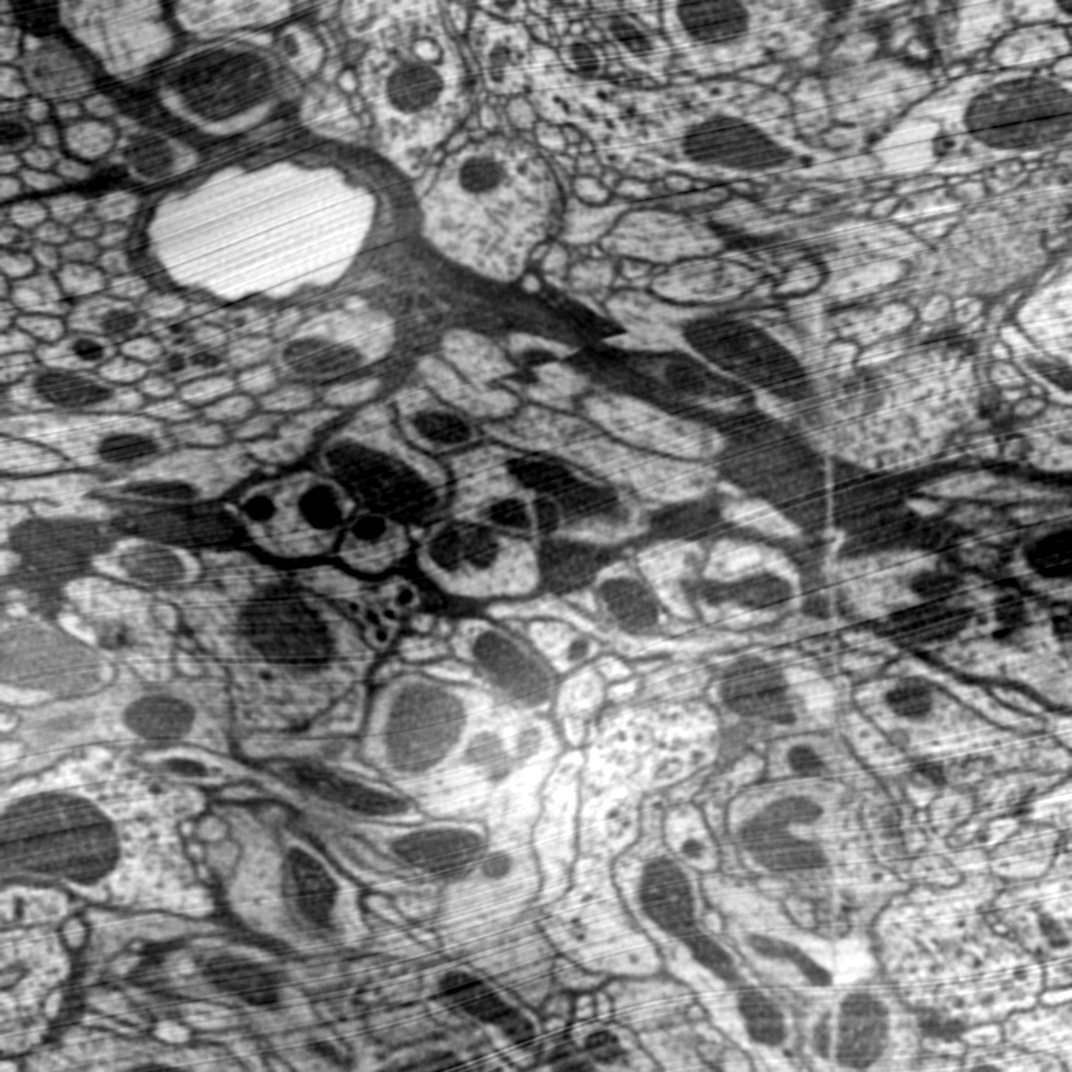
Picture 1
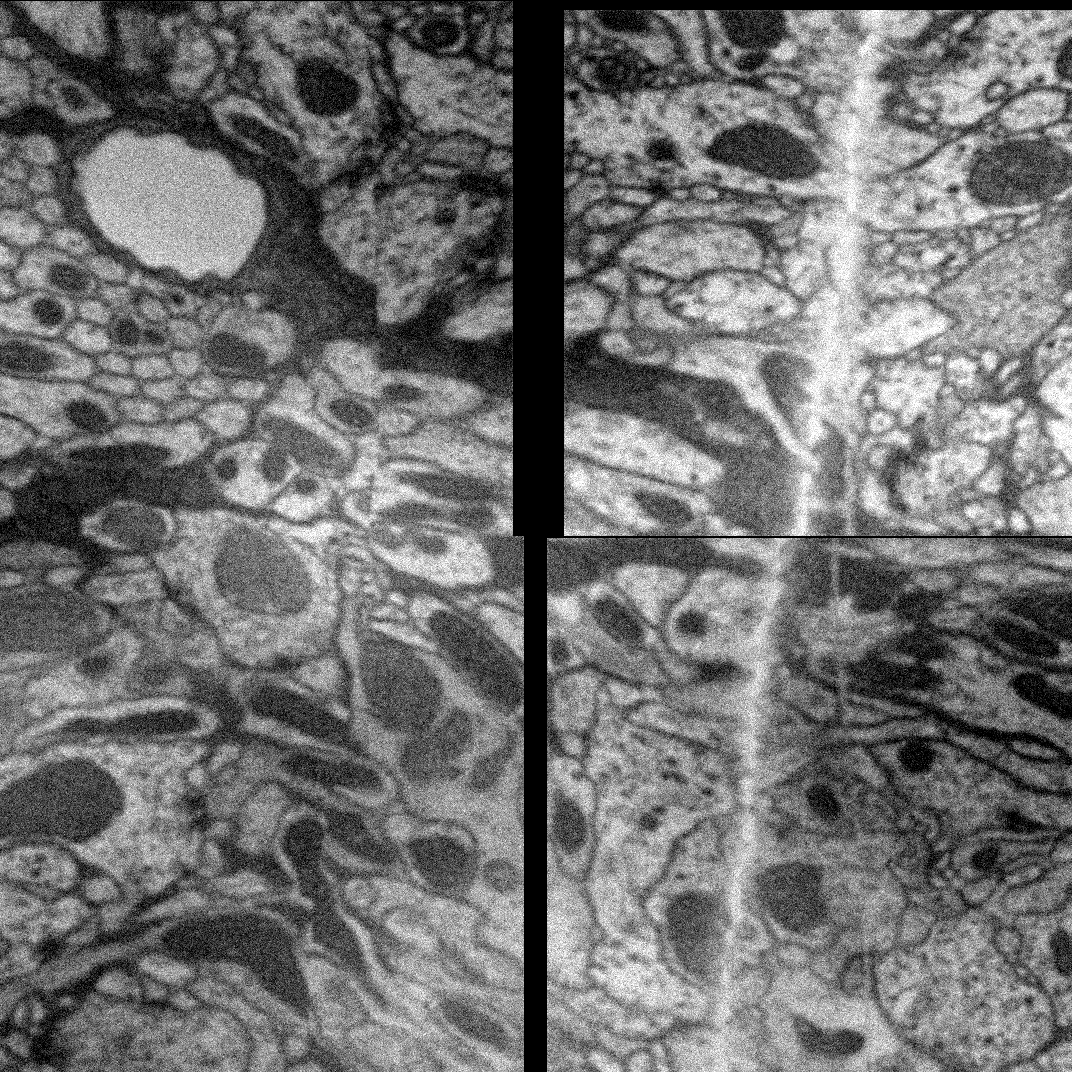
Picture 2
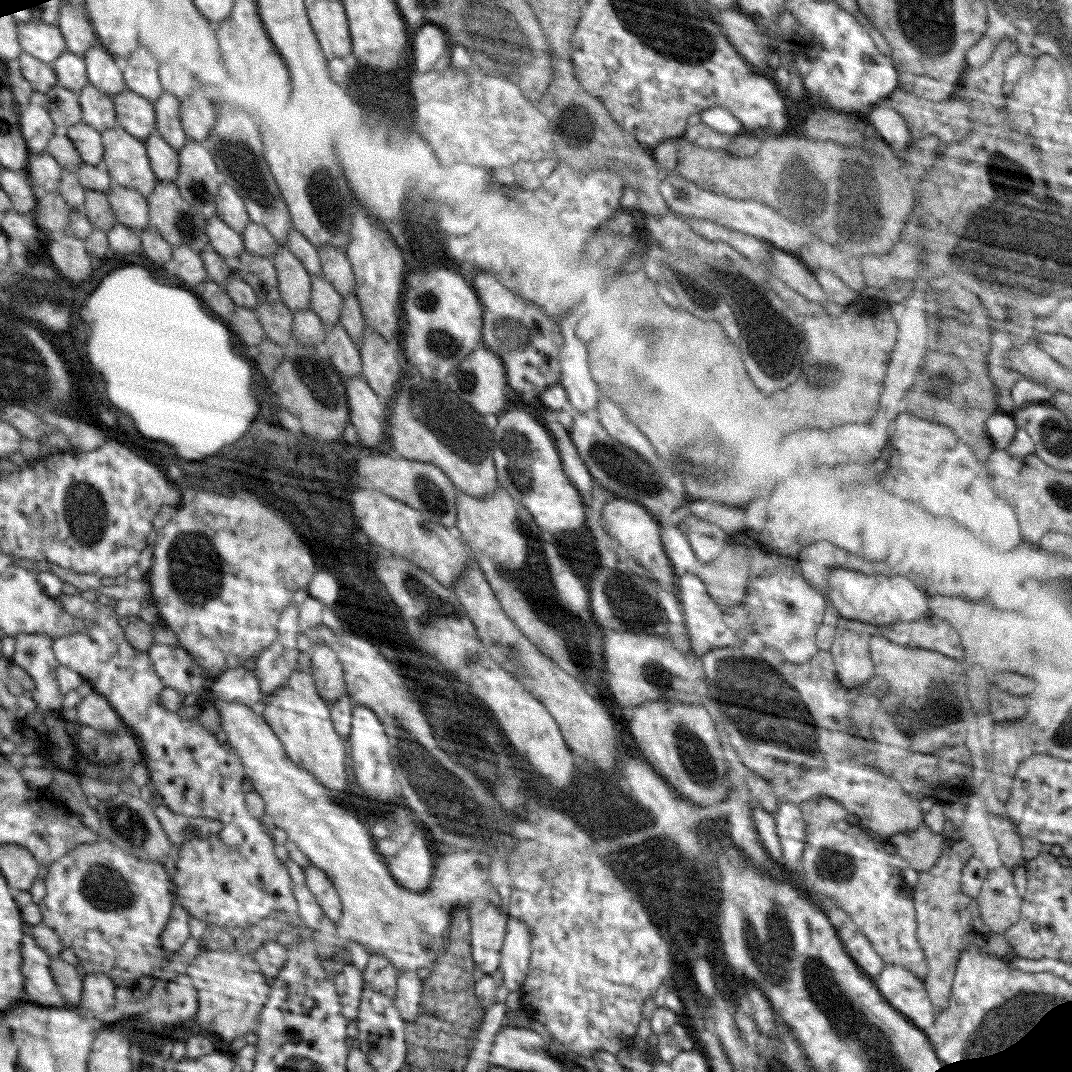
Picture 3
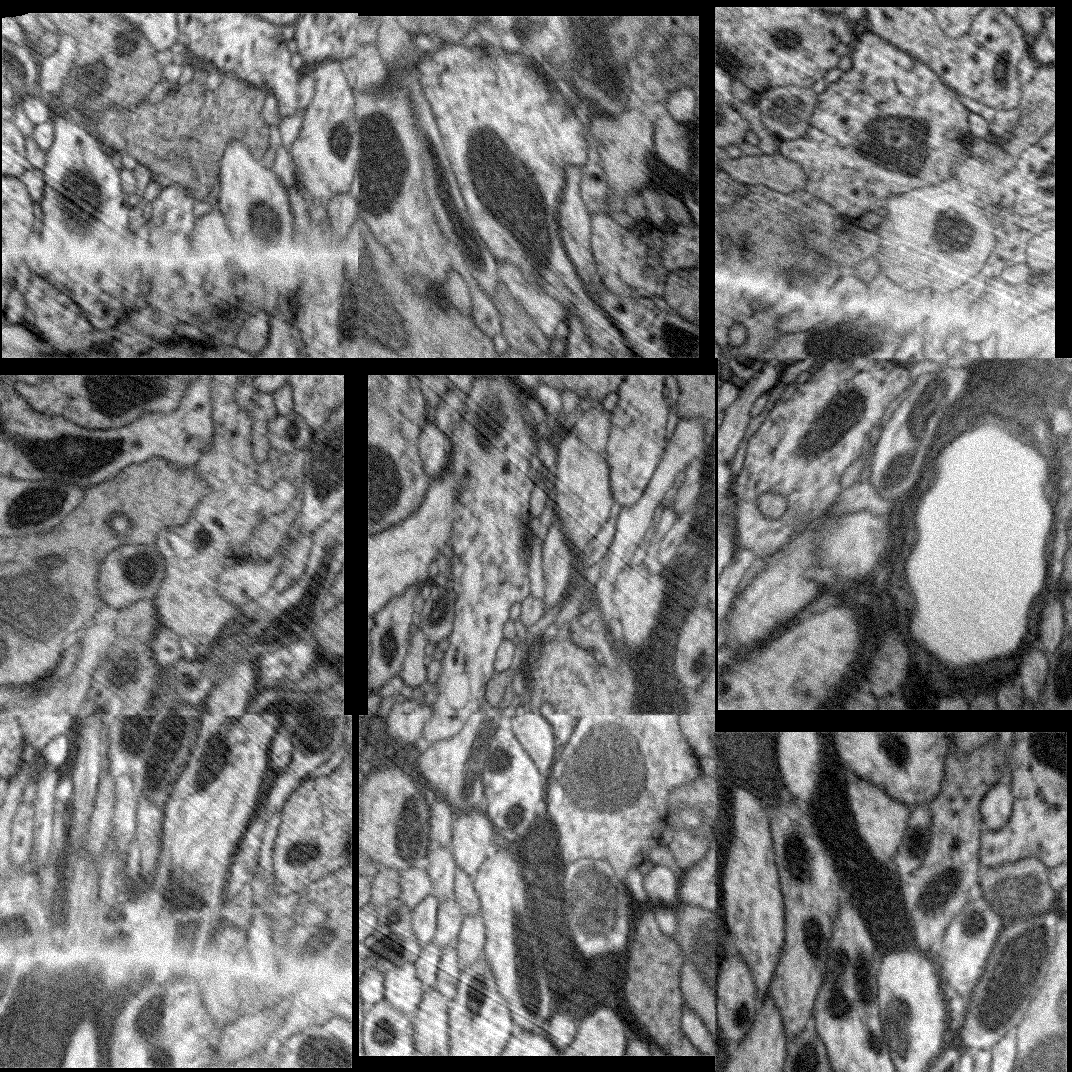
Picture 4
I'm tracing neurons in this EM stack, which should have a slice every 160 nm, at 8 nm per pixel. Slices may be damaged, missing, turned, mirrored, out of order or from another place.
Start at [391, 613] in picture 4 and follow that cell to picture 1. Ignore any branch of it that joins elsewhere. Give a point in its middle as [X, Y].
[637, 49]

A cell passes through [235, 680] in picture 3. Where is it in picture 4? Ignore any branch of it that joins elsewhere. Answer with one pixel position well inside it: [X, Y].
[556, 564]

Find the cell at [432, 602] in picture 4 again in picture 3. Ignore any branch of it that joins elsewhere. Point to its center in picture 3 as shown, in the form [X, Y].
[94, 710]

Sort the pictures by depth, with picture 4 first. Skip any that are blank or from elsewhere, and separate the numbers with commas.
4, 2, 1, 3

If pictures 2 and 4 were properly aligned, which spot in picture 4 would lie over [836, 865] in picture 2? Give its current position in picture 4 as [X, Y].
[754, 246]

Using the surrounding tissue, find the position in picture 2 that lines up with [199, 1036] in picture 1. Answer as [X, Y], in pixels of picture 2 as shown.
[204, 999]

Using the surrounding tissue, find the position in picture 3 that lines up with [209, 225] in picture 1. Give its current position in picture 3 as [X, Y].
[122, 309]

